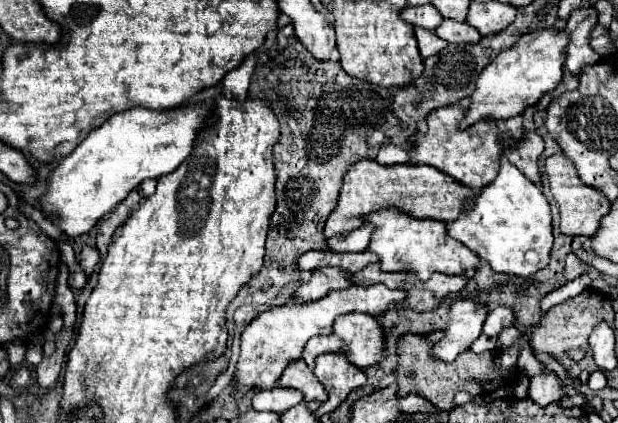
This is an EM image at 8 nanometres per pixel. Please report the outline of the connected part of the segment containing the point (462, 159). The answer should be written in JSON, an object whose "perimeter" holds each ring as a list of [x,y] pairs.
{"perimeter":[[[458,107],[434,109],[428,115],[428,131],[426,133],[418,131],[412,149],[408,149],[408,157],[410,157],[408,163],[412,165],[422,163],[422,165],[436,167],[438,171],[450,175],[452,179],[456,179],[466,187],[482,189],[484,185],[492,183],[492,179],[498,175],[498,159],[502,155],[502,147],[506,145],[506,141],[510,143],[510,139],[516,139],[518,135],[522,135],[524,131],[522,117],[512,117],[506,121],[484,119],[460,131],[458,123],[462,121],[462,115],[464,115],[464,109],[458,109]]]}

